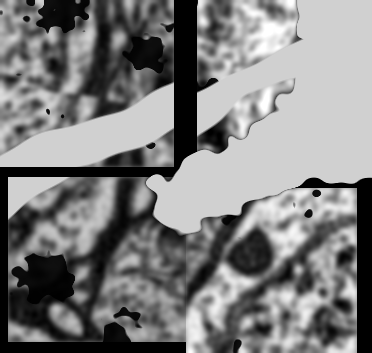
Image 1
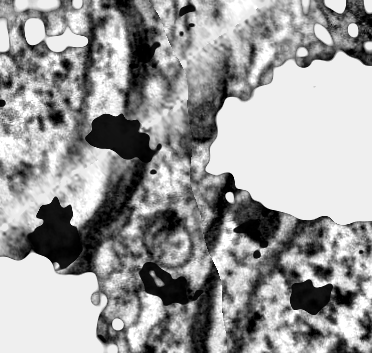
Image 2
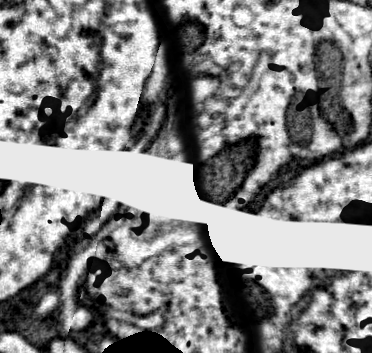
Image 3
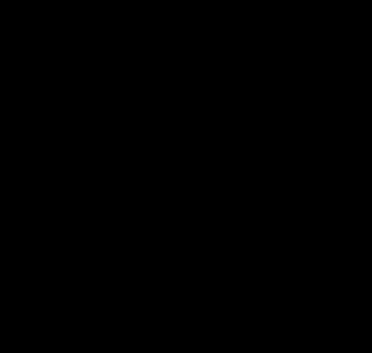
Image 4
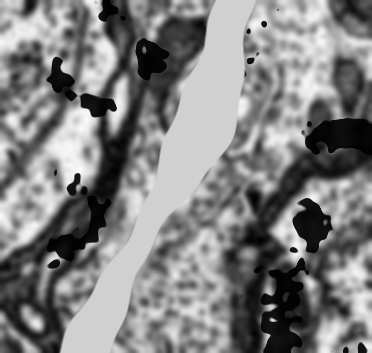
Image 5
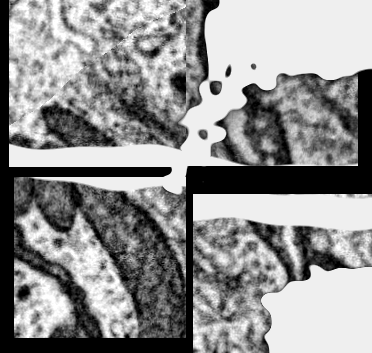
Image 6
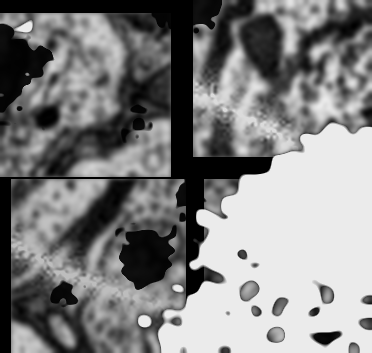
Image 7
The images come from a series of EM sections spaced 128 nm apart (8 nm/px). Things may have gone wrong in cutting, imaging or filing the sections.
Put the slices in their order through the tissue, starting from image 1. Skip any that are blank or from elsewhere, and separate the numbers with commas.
1, 2, 7, 5, 3, 6

